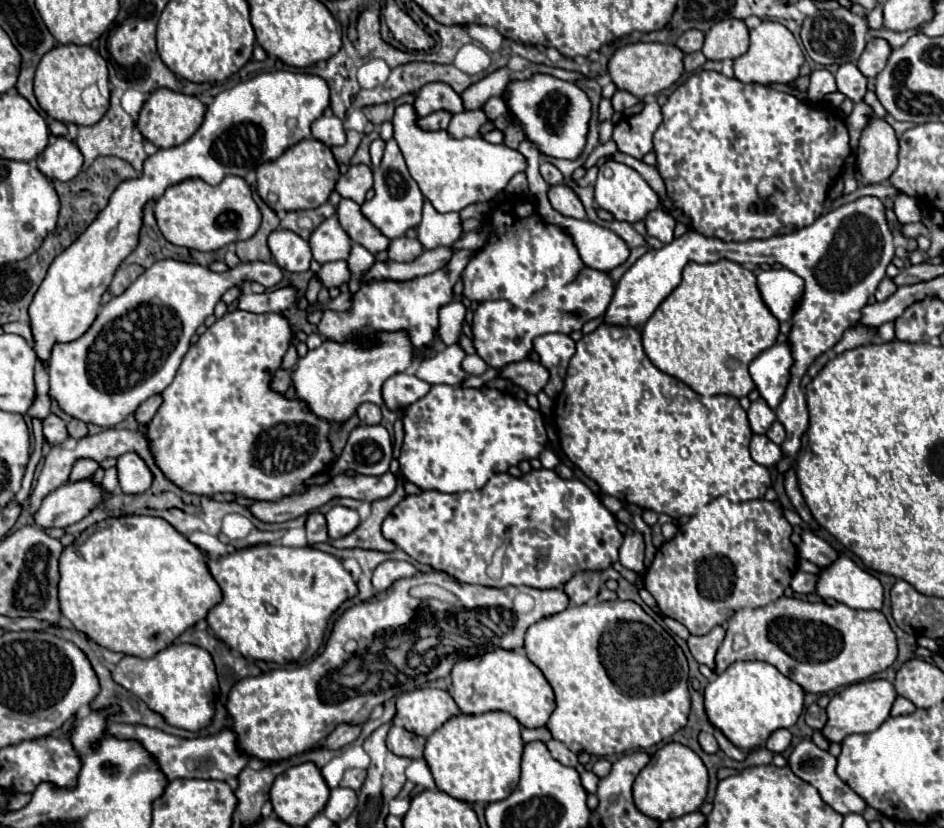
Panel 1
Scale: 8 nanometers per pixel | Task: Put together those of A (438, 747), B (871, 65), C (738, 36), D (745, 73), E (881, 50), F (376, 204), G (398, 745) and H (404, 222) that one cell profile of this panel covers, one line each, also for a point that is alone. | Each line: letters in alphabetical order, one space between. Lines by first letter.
A
B E
C
D
F H
G

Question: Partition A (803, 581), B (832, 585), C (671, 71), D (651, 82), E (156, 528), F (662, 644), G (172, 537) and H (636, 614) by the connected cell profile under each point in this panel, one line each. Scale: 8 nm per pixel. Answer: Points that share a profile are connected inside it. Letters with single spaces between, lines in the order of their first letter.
A
B
C D
E G
F H

